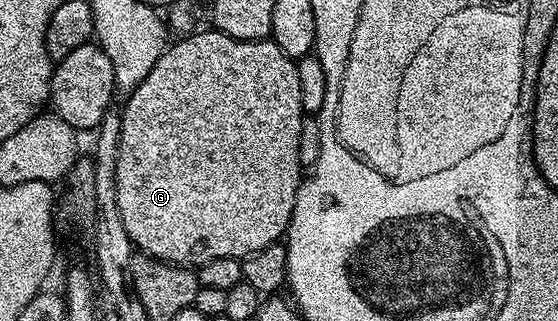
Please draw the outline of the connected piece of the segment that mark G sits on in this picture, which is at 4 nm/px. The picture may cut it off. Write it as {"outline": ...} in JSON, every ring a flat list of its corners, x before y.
{"outline":[[197,29,191,35,177,38,162,53,162,57,158,57,158,61,154,65,154,69,150,69,150,73,146,73,146,81,142,81,142,85,138,85,127,96,128,104,122,107,122,133,120,134,120,148,117,157,117,203,118,212,122,217,122,224,125,225,126,233,129,235,129,241,137,252,152,255,156,259,161,259,167,263,177,263,179,267,199,268,201,263,206,261,214,261,218,257,230,257,231,259,239,259,243,261,247,255,258,253,258,249,266,249,266,245,281,242,285,238,288,226,290,225,290,217,294,213,294,201,296,194,302,182,302,168,298,161,298,137,302,129,302,121,304,120,305,110,300,100,300,90,298,89,298,73,296,72,296,64,290,56,282,53,282,49,278,49,278,45,273,43,271,38,255,39,254,41,242,41,235,39,229,35,223,35,218,30]]}

